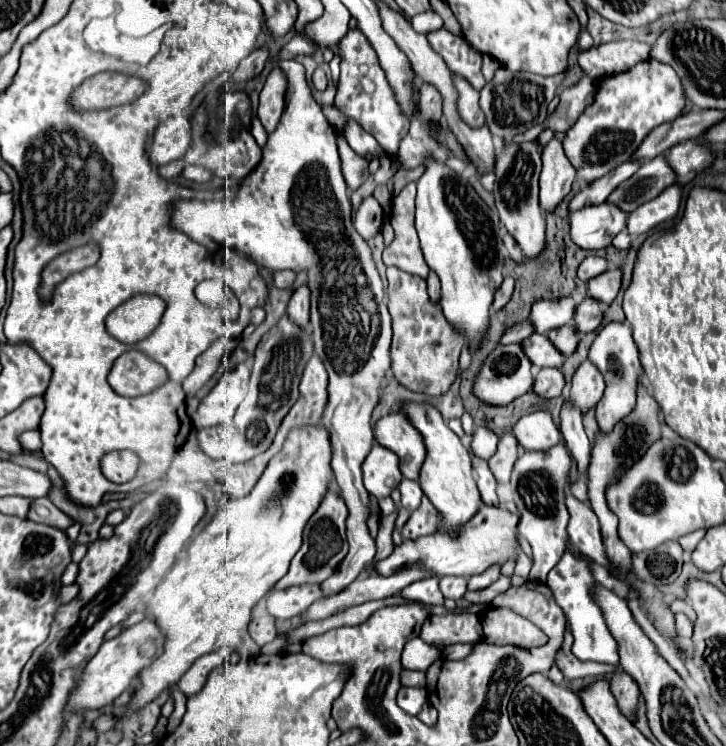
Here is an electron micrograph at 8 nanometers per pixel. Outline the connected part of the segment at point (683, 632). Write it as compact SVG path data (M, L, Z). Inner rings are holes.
M676 614L676 632L682 638L692 638L692 622L686 614Z

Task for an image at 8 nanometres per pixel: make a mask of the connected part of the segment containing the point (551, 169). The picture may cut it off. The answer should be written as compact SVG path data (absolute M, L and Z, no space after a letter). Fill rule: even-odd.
M552 138L542 150L542 174L540 174L540 208L550 214L568 196L574 182L574 166L568 164L562 152L560 140Z

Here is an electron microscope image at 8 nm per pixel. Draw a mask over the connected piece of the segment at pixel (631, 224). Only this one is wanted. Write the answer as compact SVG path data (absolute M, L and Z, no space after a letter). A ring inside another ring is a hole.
M672 184L670 188L666 188L666 192L642 204L642 208L636 208L628 216L626 230L630 234L644 234L662 222L674 220L680 210L680 200L682 200L682 184Z

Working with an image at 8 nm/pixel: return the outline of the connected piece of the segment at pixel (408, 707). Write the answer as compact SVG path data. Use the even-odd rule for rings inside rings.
M400 688L397 694L397 704L408 714L416 716L422 706L428 702L428 692L420 688Z

